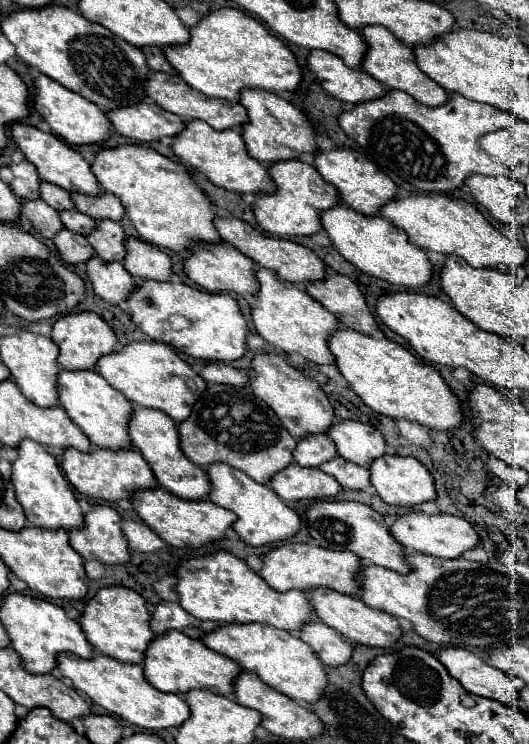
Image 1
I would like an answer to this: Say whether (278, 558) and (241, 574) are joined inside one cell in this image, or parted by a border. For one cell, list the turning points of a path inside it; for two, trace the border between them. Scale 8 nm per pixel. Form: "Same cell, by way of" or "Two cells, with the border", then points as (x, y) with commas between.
Two cells, with the border (258, 572), (261, 579), (277, 591), (285, 592), (300, 589), (308, 592)

